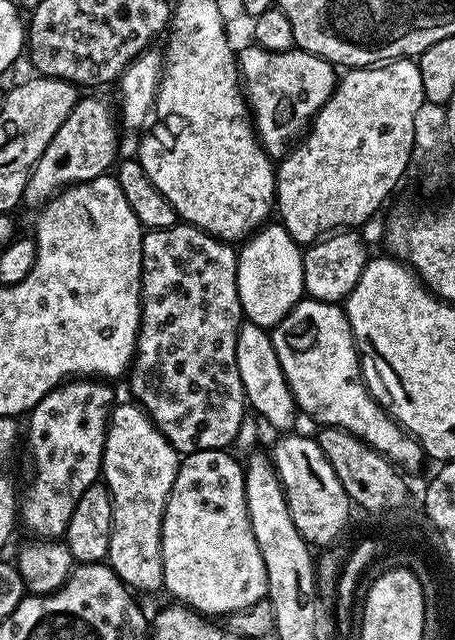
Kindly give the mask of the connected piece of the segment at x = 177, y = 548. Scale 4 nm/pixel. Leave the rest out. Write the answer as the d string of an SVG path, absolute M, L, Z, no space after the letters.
M201 449L195 453L185 454L181 458L178 474L172 483L172 491L168 495L168 503L162 520L162 583L165 592L170 592L177 602L183 603L204 615L210 613L223 613L229 615L250 607L252 603L263 600L266 592L266 568L264 559L260 555L260 547L256 543L256 535L252 535L252 523L246 506L246 475L243 466L233 457L233 452L224 449Z

